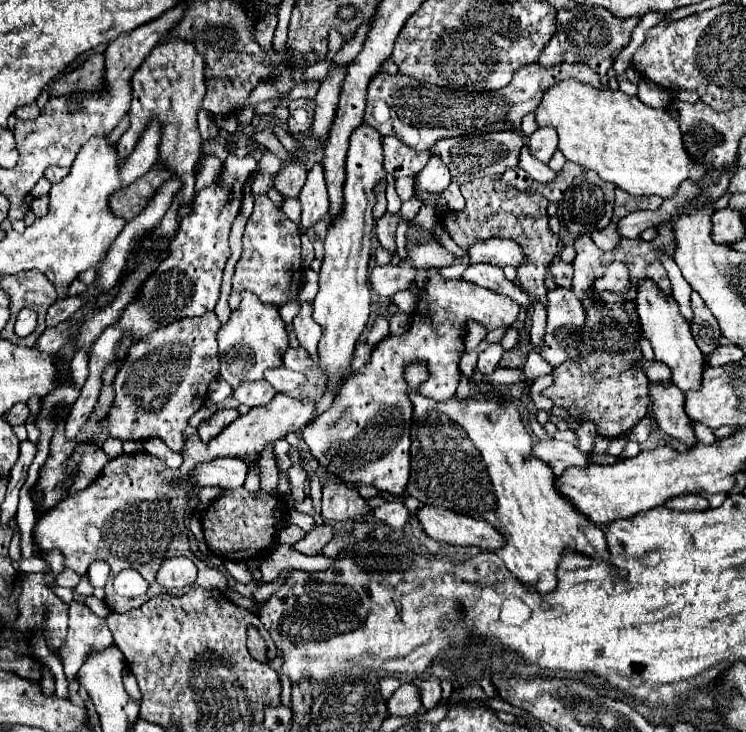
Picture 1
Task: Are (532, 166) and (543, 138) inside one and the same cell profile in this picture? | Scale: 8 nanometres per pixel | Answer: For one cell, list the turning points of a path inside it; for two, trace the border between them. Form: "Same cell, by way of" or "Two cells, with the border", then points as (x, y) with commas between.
Two cells, with the border (526, 143), (529, 147), (529, 152), (535, 158), (537, 158), (537, 160), (540, 160), (541, 162), (548, 164)

